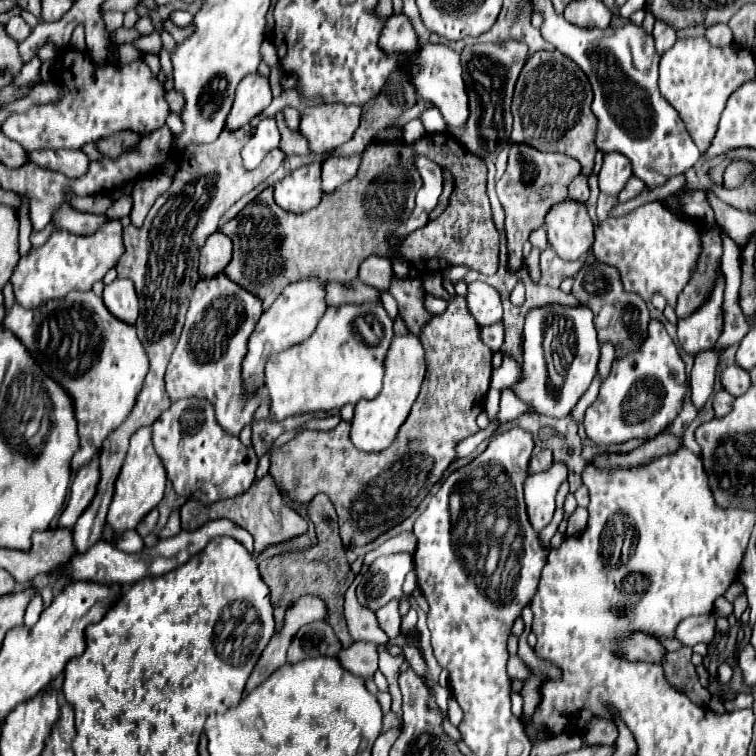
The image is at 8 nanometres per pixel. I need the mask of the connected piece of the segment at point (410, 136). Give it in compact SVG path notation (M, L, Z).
M413 119L413 121L409 121L407 125L405 125L405 129L403 129L403 133L405 133L405 143L407 145L413 145L415 141L419 141L421 137L425 137L425 127L423 127L423 123L419 121L419 119Z

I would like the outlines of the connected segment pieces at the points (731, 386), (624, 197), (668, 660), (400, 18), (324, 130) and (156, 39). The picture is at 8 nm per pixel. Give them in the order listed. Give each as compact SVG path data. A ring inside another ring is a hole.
M729 365L721 371L721 385L727 393L731 393L733 397L739 397L741 393L745 393L745 389L749 387L751 379L749 373L745 373L741 367L737 365Z
M631 177L629 181L627 181L627 185L623 187L623 191L619 193L619 201L621 203L625 203L625 201L629 201L629 199L633 199L635 195L638 195L645 189L645 185L639 181L639 179L635 179L635 177Z
M681 647L679 651L665 651L663 655L663 669L669 683L673 683L675 689L685 693L693 703L707 707L711 693L699 685L695 667L691 665L691 649Z
M395 13L387 23L385 29L381 31L379 45L389 53L409 53L409 49L417 49L417 33L413 31L409 19L401 13Z
M315 105L307 107L299 133L307 139L311 153L321 155L349 141L359 127L361 107L357 105Z
M157 31L151 33L151 35L145 35L145 37L141 37L141 39L135 43L135 47L141 49L141 51L145 51L145 53L159 55L159 53L161 53L161 47L163 47L163 43L161 43L161 35L159 35Z

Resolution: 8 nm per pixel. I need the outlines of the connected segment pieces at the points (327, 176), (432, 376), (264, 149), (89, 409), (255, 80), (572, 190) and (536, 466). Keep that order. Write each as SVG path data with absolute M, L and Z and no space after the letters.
M349 155L349 157L329 157L321 165L321 189L323 193L331 193L331 189L337 189L339 185L347 183L359 169L361 155Z
M447 291L443 293L443 299L447 301L445 313L431 317L417 335L425 349L427 375L421 393L409 413L409 419L401 425L399 435L389 449L381 453L357 451L349 439L349 423L341 421L331 431L305 429L285 445L271 451L269 475L275 479L277 489L281 493L287 493L291 501L307 507L317 493L329 495L339 515L339 531L345 547L363 547L375 541L385 531L389 531L391 527L405 521L427 497L431 487L441 479L443 471L455 461L455 445L479 431L475 419L483 411L485 405L481 403L489 391L491 349L479 339L479 325L467 311L465 299L457 295L449 295Z
M263 119L259 125L257 125L257 133L255 137L251 137L247 141L247 145L241 149L241 159L243 159L243 165L245 169L255 169L263 157L275 149L279 145L279 131L277 131L277 125L275 125L275 119Z
M73 291L61 299L47 301L43 307L31 311L15 303L5 309L1 327L15 333L45 375L53 377L73 397L79 451L71 459L71 471L77 471L95 457L105 437L133 409L145 373L149 371L149 359L137 339L135 327L115 319L103 305L103 299L93 291Z
M249 73L249 77L245 77L237 87L237 97L227 117L227 127L237 129L249 123L253 117L261 115L269 107L271 99L273 95L269 79L261 73Z
M579 175L571 185L569 185L569 199L573 201L581 201L581 203L587 203L589 199L589 187L587 187L587 179L583 175Z
M541 451L539 455L533 455L531 461L529 461L529 475L531 473L539 473L539 471L545 471L553 465L553 457L551 457L551 451Z

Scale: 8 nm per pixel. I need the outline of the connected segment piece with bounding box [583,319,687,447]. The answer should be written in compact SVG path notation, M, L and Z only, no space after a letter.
M651 319L649 335L641 349L613 363L611 375L603 381L597 401L587 409L583 419L587 437L599 447L655 437L679 415L685 391L685 363L665 327L657 319Z

